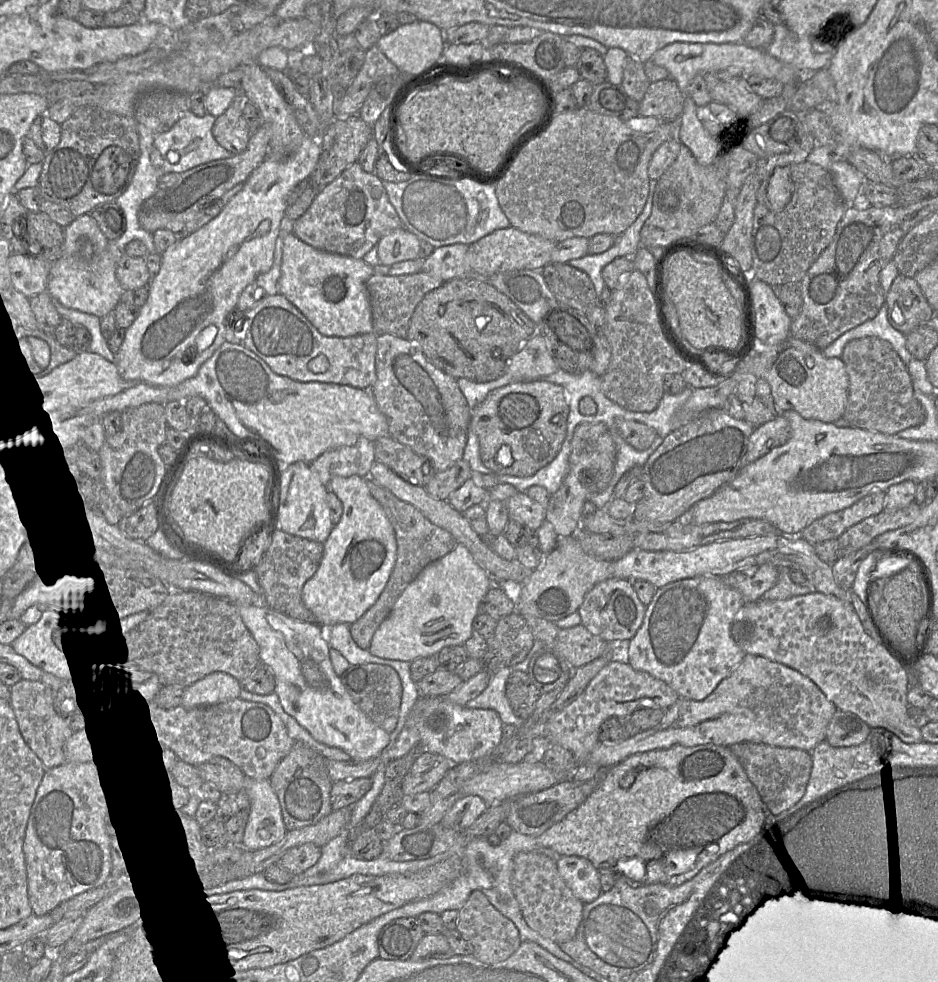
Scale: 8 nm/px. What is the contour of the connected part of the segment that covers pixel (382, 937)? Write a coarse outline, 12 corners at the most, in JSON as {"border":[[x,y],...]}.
{"border":[[416,918],[379,933],[378,955],[409,960],[424,936]]}

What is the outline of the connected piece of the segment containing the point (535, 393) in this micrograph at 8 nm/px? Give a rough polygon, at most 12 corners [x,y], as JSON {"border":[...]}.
{"border":[[516,381],[470,411],[480,458],[530,477],[559,453],[562,386]]}

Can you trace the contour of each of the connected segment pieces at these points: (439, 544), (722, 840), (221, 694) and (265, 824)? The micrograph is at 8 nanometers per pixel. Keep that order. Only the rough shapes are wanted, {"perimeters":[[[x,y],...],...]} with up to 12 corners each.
{"perimeters":[[[371,479],[394,529],[395,565],[379,598],[350,624],[369,650],[406,587],[457,544],[448,531]],[[728,746],[602,768],[536,839],[678,886],[762,828]],[[213,672],[184,689],[192,709],[240,697],[241,683]],[[247,778],[241,847],[278,843],[288,830],[269,779]]]}

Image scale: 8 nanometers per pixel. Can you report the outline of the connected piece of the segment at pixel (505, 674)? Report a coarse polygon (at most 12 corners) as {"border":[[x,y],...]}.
{"border":[[529,657],[514,667],[501,667],[466,706],[495,710],[504,725],[520,727],[506,696],[514,669],[528,673]]}

